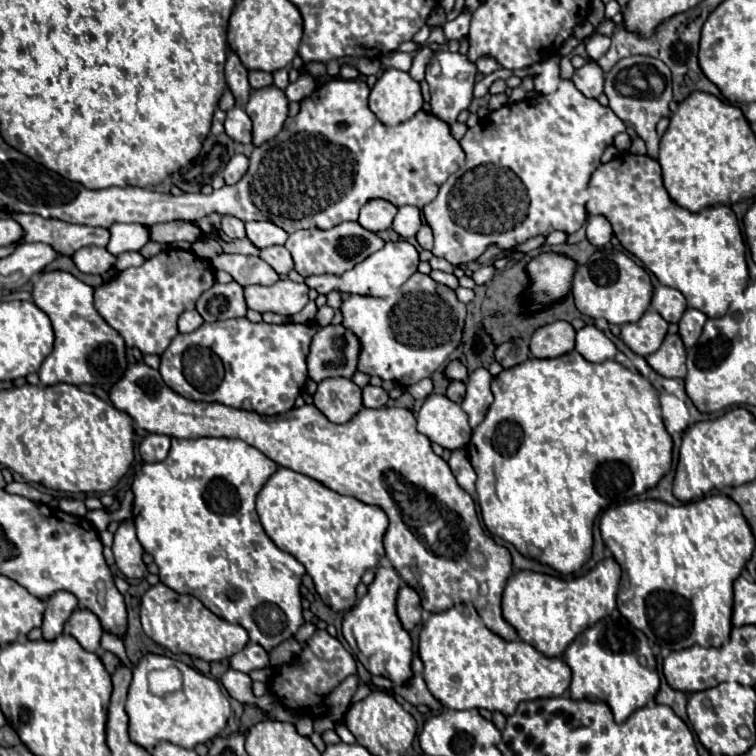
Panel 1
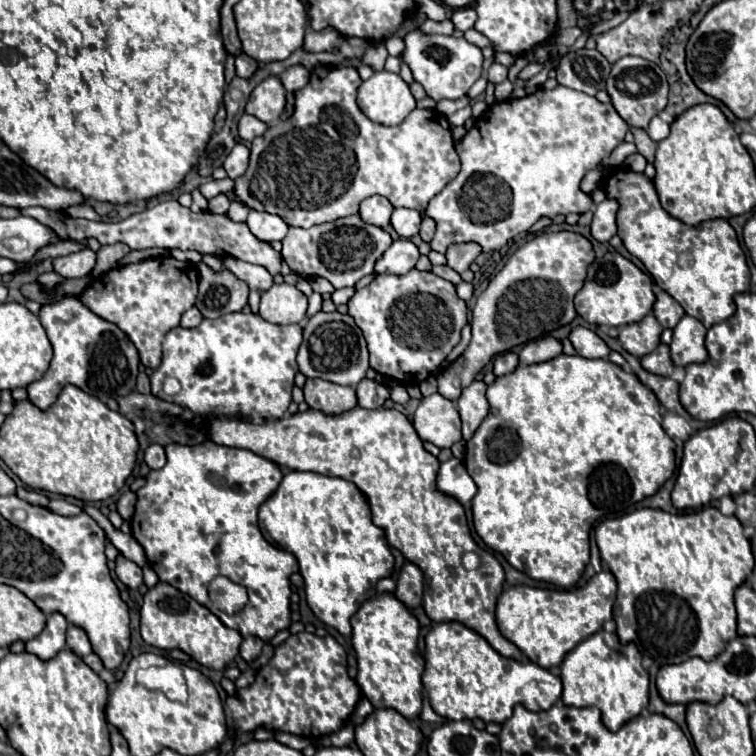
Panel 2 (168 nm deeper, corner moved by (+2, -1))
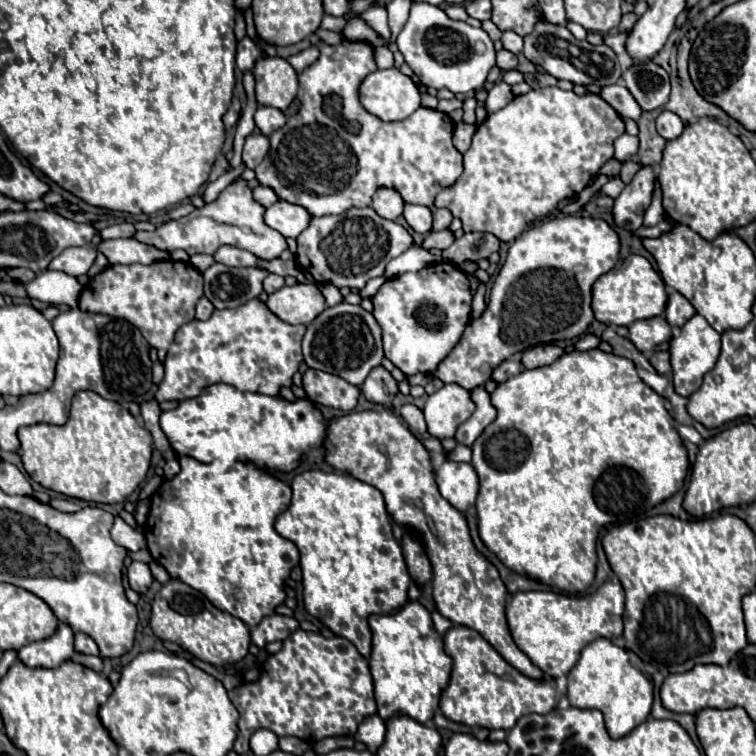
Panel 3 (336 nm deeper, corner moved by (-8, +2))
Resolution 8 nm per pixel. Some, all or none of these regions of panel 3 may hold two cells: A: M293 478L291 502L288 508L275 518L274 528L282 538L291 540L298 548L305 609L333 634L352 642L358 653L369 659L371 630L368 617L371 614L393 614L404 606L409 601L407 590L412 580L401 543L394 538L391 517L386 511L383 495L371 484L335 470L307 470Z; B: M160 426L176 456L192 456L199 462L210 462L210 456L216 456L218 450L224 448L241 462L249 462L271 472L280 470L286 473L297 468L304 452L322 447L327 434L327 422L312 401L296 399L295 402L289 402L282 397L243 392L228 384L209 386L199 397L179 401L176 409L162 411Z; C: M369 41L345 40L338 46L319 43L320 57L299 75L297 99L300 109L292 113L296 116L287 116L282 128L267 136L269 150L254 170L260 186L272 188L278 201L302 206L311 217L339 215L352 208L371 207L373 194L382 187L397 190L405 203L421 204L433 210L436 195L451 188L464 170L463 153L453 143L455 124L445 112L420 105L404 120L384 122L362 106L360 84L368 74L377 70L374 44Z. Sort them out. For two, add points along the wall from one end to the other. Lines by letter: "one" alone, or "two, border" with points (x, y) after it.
A: one
B: one
C: one

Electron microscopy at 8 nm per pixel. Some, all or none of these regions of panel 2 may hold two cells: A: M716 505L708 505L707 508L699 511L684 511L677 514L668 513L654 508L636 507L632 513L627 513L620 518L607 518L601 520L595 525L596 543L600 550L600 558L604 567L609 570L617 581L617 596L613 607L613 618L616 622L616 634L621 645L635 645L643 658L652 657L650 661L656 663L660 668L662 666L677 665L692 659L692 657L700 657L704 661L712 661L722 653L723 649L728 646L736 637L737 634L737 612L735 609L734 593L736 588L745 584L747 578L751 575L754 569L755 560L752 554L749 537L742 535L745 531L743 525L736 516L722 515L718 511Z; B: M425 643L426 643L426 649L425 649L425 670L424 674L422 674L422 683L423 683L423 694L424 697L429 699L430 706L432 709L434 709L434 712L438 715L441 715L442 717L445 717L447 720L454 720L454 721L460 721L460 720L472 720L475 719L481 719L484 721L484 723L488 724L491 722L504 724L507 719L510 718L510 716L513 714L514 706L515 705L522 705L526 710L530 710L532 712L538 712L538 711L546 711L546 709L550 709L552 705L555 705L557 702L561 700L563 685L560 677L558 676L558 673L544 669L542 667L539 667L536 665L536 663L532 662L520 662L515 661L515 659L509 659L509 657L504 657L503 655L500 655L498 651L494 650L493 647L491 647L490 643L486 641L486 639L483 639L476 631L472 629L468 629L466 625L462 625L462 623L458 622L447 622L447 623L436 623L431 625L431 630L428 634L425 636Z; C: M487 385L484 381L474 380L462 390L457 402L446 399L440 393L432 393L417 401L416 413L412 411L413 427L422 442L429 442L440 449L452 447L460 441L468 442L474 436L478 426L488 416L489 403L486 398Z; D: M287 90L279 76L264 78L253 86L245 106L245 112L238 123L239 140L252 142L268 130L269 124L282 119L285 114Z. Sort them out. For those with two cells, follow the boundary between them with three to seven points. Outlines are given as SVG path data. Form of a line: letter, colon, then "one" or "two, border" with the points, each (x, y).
A: one
B: one
C: two, border (455, 402), (460, 421), (463, 439)
D: two, border (244, 112), (253, 114), (268, 124)

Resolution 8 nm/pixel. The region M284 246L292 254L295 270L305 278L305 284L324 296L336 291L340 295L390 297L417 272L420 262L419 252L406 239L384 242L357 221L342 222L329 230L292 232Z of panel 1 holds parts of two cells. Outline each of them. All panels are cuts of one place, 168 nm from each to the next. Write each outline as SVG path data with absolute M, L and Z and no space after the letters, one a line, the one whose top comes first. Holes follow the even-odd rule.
M357 221L342 222L329 230L298 230L288 235L284 246L292 254L295 270L308 278L322 274L343 275L374 252L384 247L384 240L375 232L369 232Z
M406 239L385 242L384 247L368 256L351 268L343 275L322 274L305 278L305 284L316 290L318 294L326 296L332 291L341 294L357 294L360 296L371 296L375 298L385 298L397 293L400 286L413 276L418 270L419 252L409 244Z

